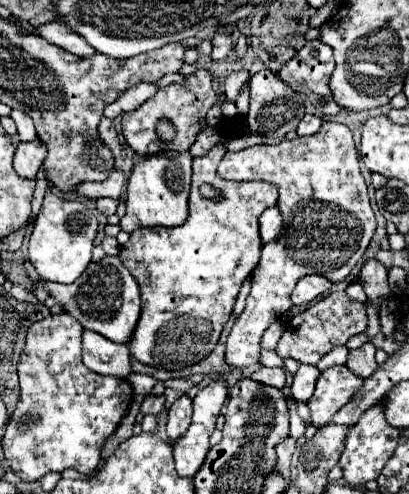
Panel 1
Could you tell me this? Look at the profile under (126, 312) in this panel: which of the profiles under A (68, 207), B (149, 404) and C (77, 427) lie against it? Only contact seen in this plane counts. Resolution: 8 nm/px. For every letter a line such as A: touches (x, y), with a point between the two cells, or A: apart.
A: touches (67, 283)
B: apart
C: touches (74, 317)

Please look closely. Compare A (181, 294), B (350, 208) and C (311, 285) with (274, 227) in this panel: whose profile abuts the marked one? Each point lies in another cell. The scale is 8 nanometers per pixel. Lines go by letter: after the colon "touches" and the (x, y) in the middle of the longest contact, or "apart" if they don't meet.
A: touches (258, 223)
B: touches (280, 229)
C: apart

